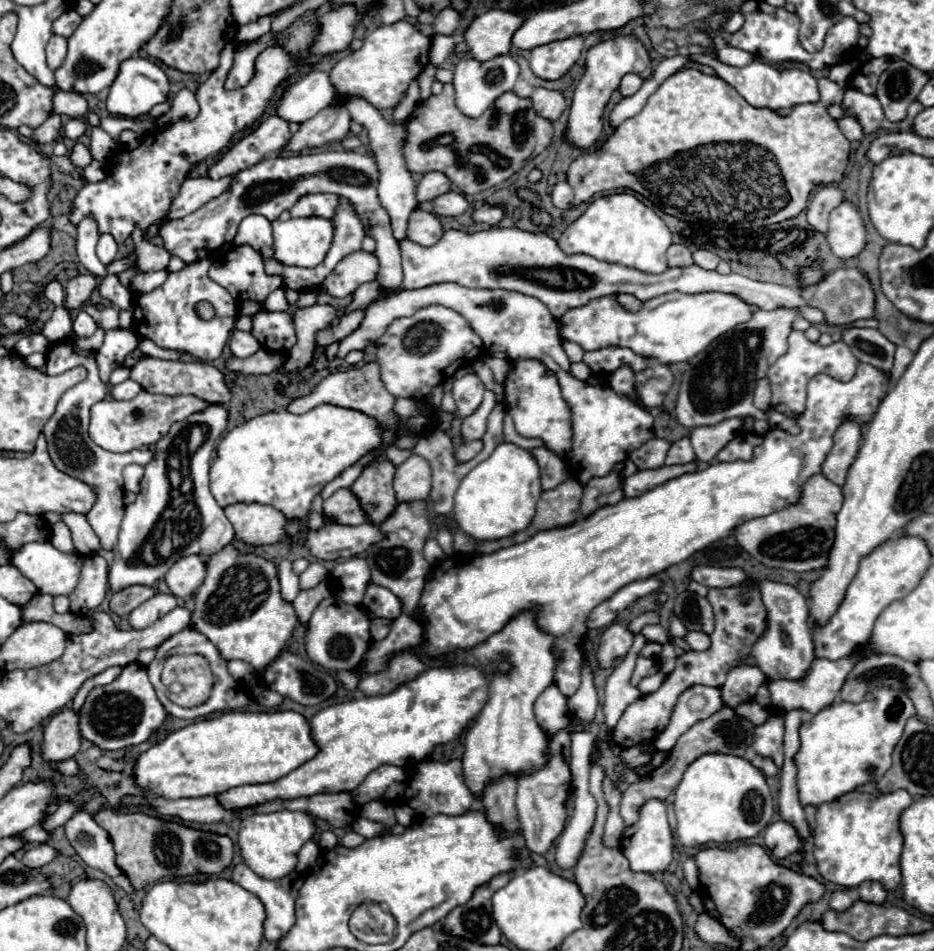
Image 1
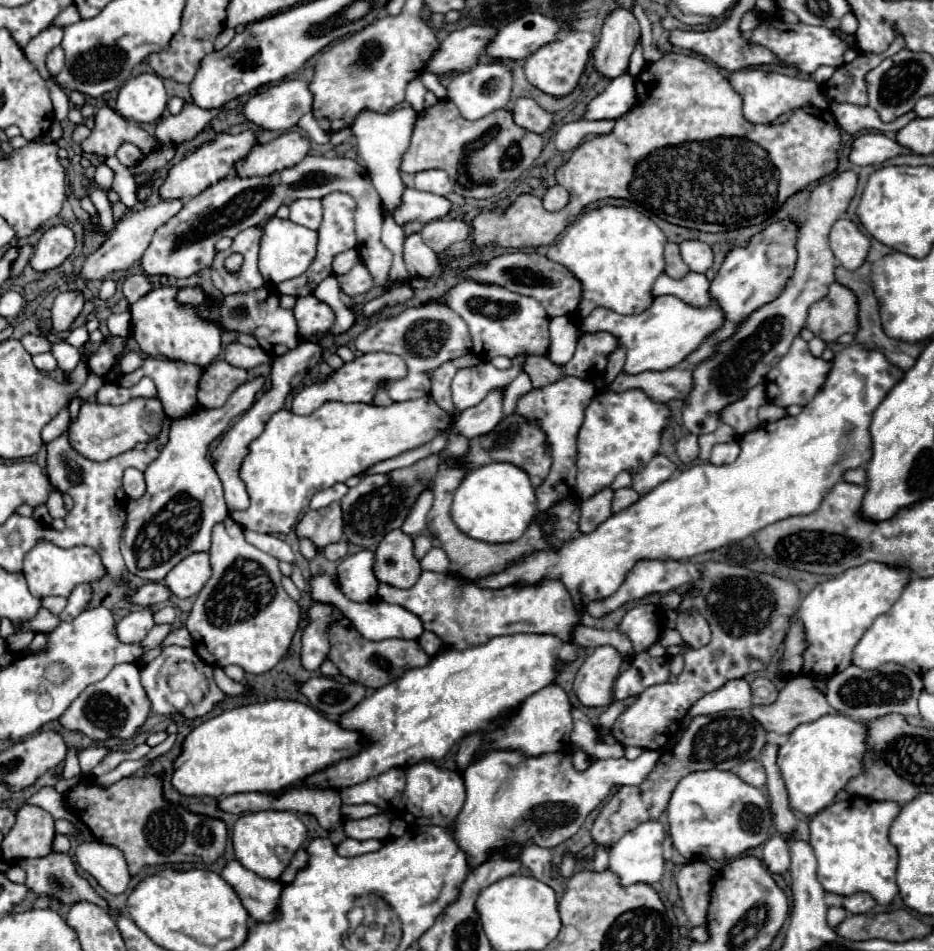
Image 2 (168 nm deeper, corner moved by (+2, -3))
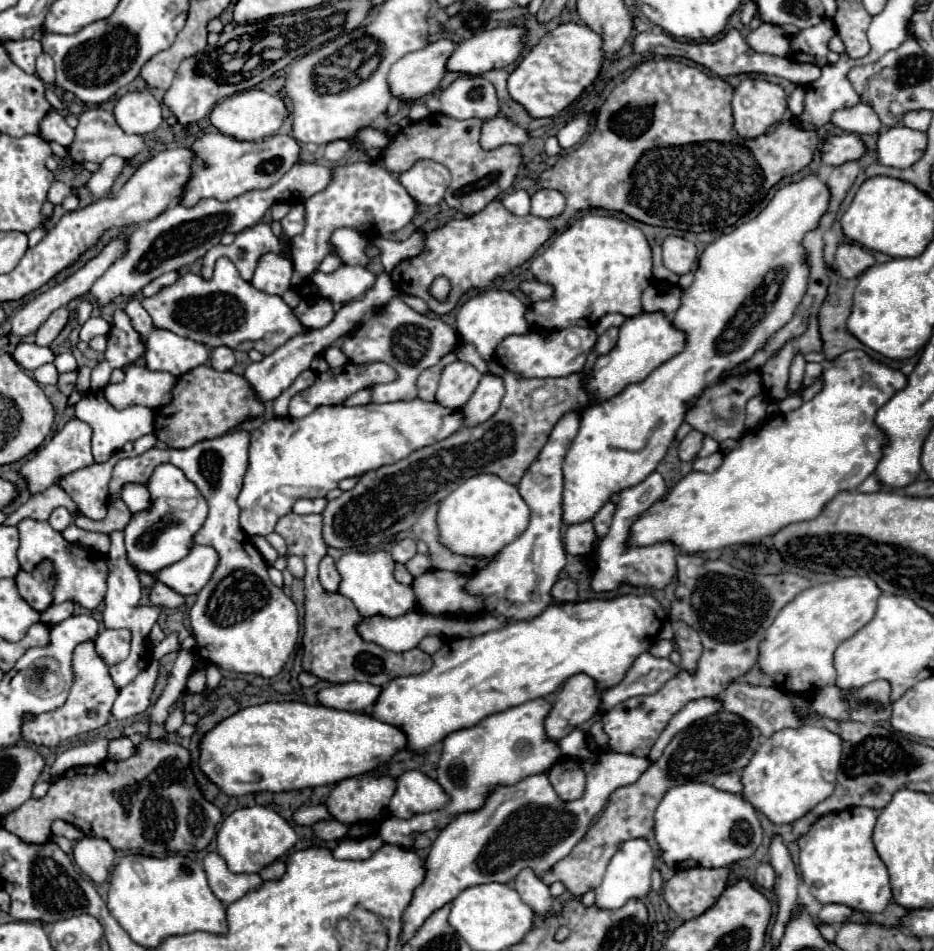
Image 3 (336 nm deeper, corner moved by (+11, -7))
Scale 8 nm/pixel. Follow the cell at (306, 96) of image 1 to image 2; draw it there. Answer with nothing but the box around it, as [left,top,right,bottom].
[243,79,313,131]

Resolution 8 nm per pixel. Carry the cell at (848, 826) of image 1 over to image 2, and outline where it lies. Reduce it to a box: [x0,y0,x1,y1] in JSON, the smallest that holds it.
[809,797,901,905]

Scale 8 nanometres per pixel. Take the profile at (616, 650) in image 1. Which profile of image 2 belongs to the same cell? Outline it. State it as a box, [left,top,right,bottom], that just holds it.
[573,645,623,707]

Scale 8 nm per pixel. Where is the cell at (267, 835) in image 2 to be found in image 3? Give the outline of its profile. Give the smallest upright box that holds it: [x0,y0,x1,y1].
[216,807,296,873]

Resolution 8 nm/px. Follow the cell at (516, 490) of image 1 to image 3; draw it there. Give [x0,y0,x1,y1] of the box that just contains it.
[438,473,528,557]

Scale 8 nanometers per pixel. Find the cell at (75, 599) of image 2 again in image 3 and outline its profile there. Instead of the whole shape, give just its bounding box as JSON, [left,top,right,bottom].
[40,601,74,625]

